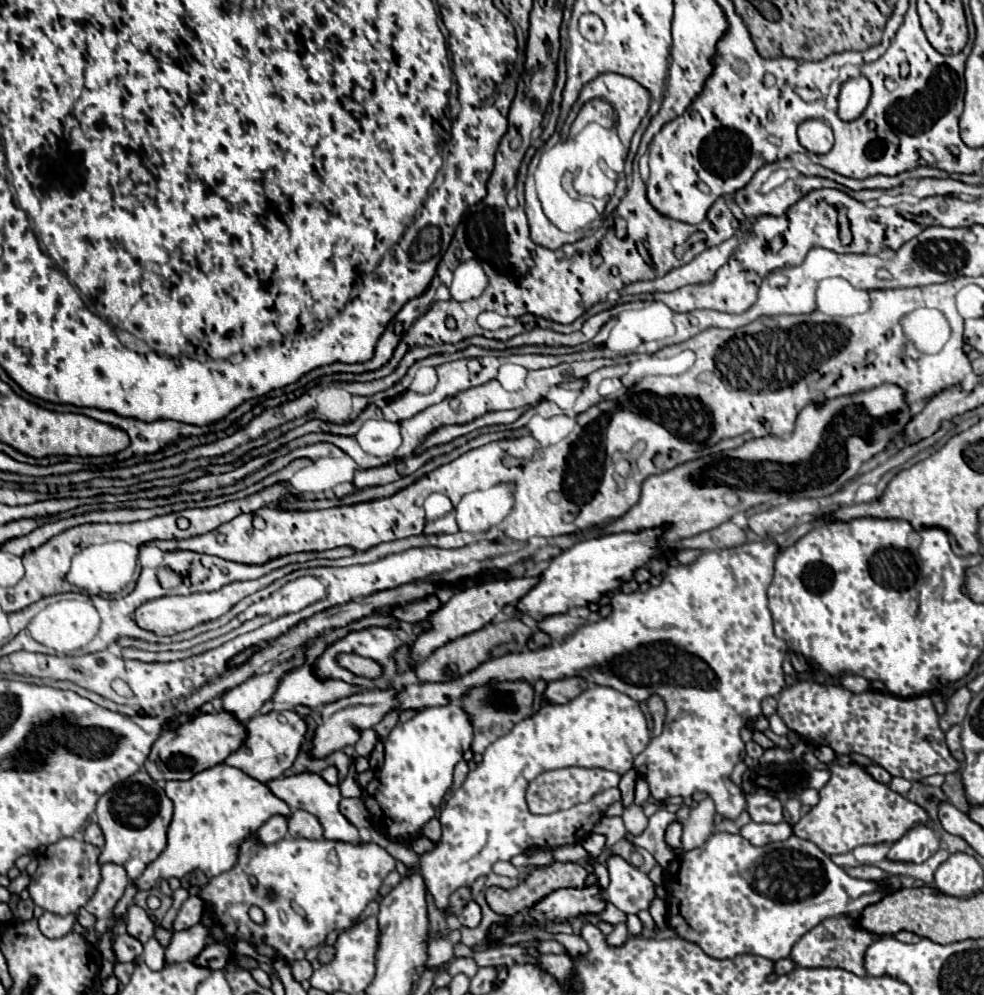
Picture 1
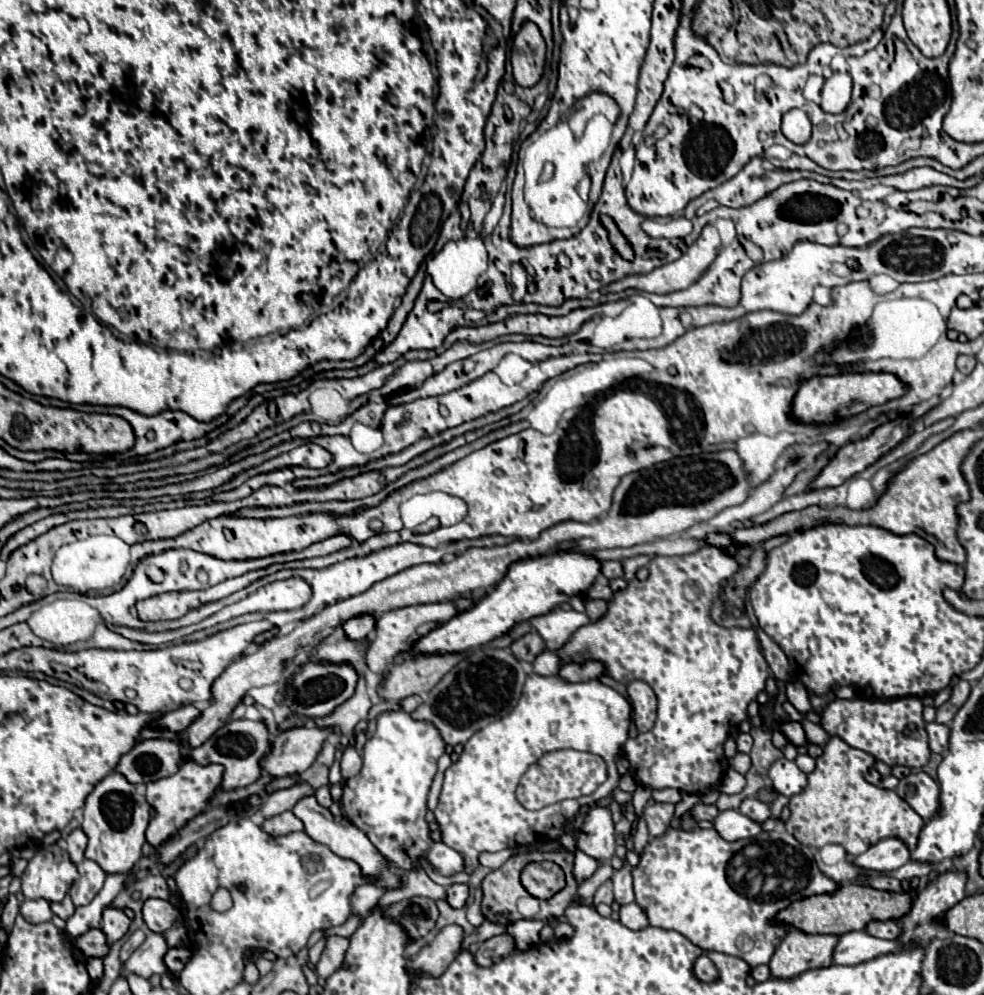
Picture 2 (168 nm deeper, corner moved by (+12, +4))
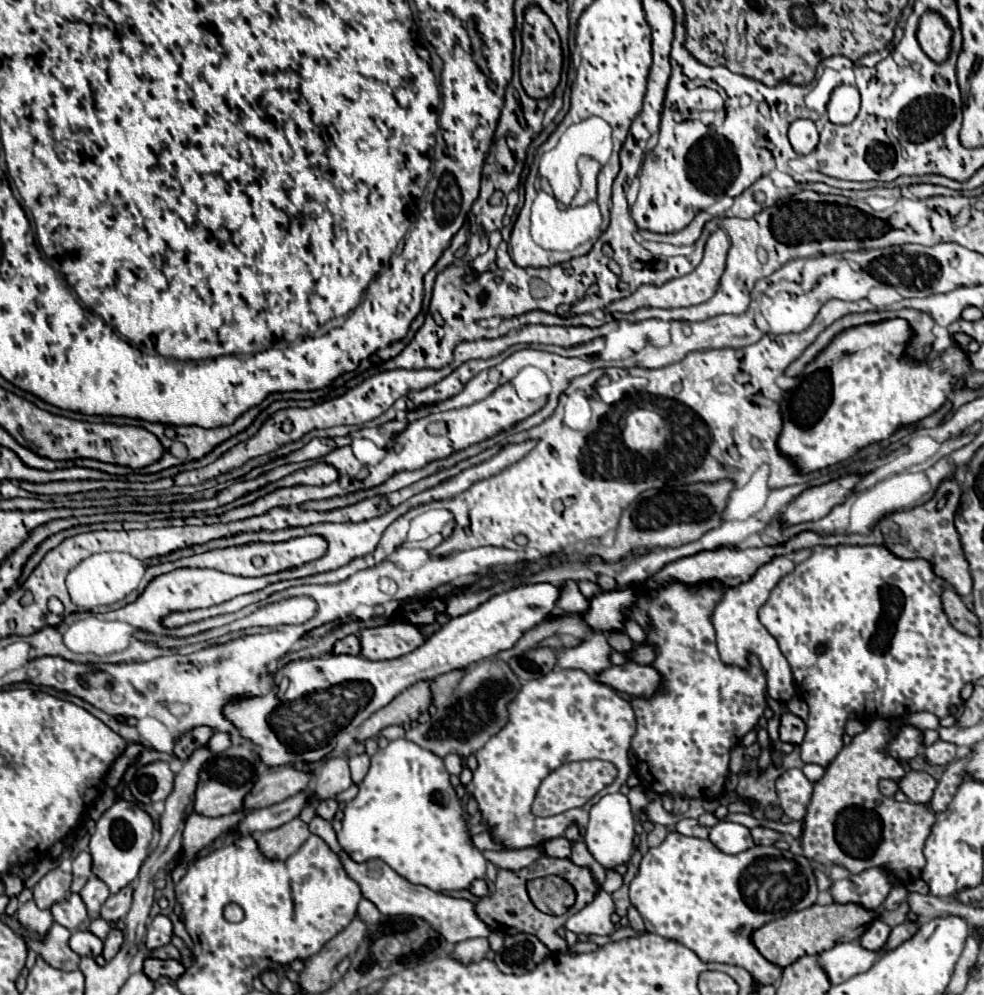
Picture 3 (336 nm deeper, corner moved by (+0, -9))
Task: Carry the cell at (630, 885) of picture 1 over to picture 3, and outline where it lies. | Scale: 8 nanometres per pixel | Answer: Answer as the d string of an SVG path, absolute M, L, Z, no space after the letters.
M608 793L600 797L598 803L590 809L590 821L584 831L584 843L592 857L606 869L612 869L620 863L626 863L634 851L634 815L626 795L622 793Z

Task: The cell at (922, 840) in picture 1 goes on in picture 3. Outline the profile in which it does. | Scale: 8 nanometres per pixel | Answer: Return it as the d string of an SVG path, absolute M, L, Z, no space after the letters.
M866 869L858 875L848 875L842 881L834 881L828 893L834 903L858 903L866 911L878 911L890 889L892 879L884 869Z

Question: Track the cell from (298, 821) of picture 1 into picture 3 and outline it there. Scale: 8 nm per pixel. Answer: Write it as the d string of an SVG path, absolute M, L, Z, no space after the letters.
M292 819L278 829L260 833L256 843L262 855L266 855L266 859L288 859L308 837L308 825L302 819Z

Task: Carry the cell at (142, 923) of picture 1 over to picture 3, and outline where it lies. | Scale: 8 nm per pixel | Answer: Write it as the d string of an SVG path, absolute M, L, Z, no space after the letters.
M114 927L114 929L108 933L106 941L104 941L104 951L102 951L102 957L104 957L106 961L110 961L110 959L112 959L112 957L120 951L122 943L124 943L124 935L122 935L122 931L120 931L118 927Z

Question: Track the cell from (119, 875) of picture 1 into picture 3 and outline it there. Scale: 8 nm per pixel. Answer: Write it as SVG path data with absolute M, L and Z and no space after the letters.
M90 877L88 883L84 885L84 889L80 891L80 897L82 897L84 905L88 907L90 915L96 915L100 911L100 907L108 899L108 895L110 895L110 891L108 891L106 883L102 883L98 877Z

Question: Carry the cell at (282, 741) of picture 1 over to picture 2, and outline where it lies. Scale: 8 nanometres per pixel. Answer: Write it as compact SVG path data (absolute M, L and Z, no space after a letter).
M240 718L240 720L230 720L220 730L216 730L210 740L206 740L202 746L190 750L190 758L202 766L206 766L210 762L222 764L226 768L222 788L232 790L232 788L248 786L260 778L262 766L258 766L258 762L262 762L262 754L266 754L266 750L270 750L270 732L268 732L264 720Z

